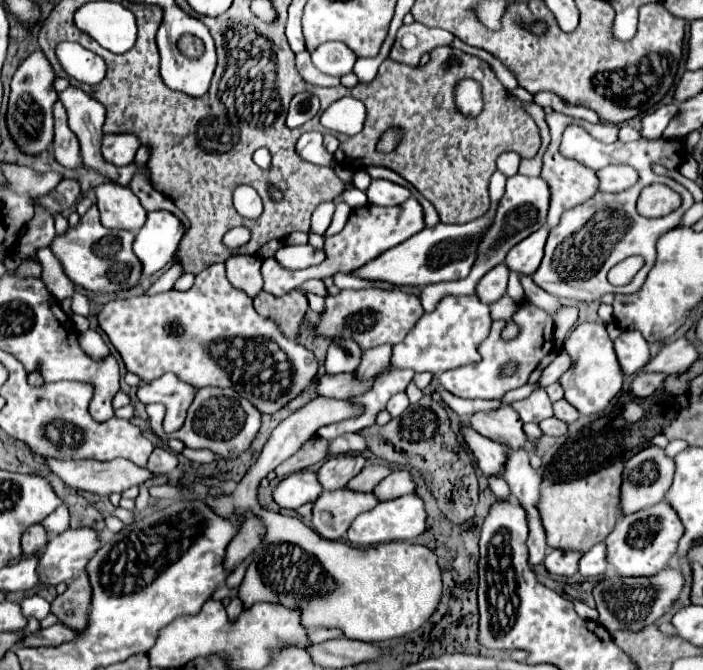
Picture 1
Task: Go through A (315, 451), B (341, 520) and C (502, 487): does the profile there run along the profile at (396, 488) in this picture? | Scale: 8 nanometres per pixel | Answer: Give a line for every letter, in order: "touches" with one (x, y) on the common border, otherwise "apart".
A: apart
B: touches (376, 496)
C: apart

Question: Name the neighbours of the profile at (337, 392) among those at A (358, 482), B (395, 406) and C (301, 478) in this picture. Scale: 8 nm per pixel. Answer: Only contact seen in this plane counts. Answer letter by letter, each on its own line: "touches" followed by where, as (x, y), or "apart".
A: apart
B: apart
C: apart

